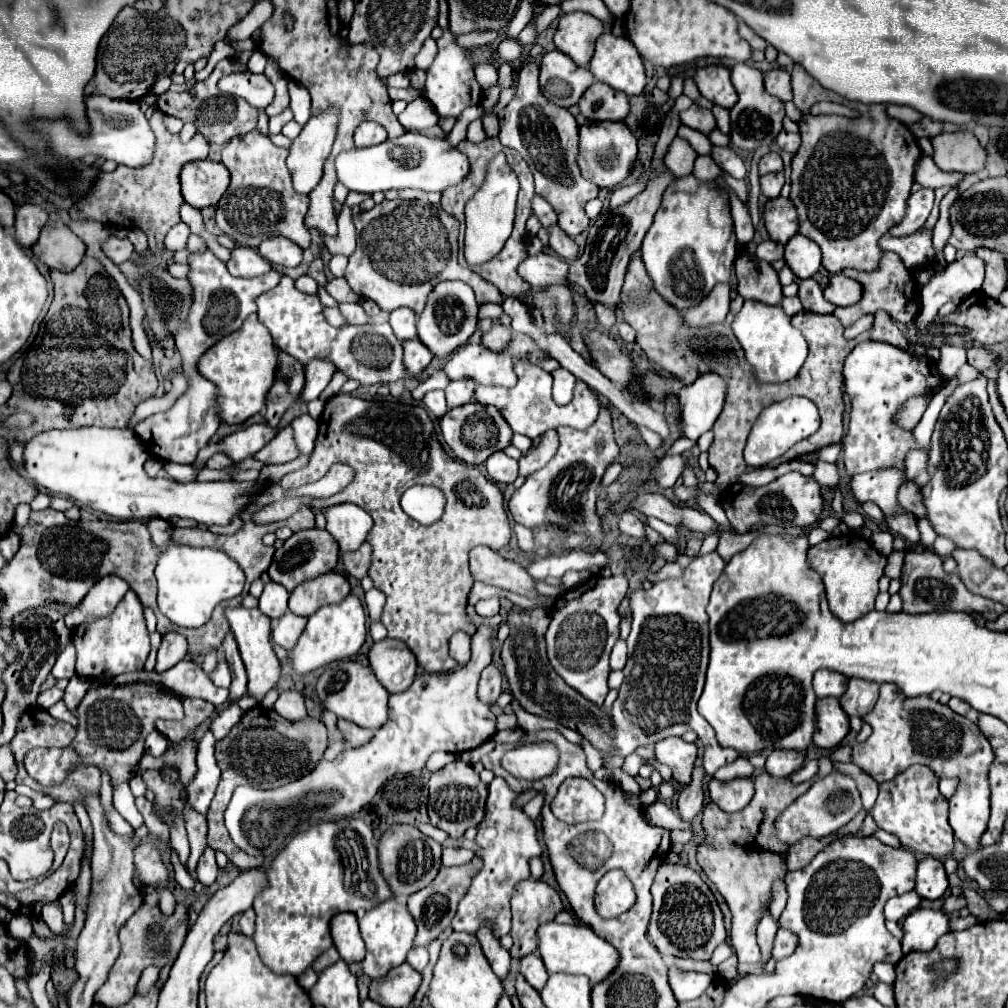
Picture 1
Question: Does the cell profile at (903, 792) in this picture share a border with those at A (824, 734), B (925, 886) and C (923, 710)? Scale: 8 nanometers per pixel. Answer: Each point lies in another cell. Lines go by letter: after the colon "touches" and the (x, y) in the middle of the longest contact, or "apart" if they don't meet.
A: apart
B: touches (934, 857)
C: touches (908, 767)

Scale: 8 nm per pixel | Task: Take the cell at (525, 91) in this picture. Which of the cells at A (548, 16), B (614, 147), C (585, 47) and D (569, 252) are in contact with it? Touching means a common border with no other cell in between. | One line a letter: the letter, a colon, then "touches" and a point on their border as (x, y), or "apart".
A: apart
B: touches (579, 167)
C: apart
D: touches (564, 231)

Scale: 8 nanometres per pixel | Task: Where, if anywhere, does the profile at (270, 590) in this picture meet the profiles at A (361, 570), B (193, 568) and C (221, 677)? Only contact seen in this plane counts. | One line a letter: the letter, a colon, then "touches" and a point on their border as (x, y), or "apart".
A: apart
B: apart
C: apart

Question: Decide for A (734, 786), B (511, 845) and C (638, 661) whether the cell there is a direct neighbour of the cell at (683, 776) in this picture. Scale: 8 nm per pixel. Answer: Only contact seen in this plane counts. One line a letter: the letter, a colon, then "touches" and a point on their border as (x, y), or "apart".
A: apart
B: apart
C: touches (666, 737)

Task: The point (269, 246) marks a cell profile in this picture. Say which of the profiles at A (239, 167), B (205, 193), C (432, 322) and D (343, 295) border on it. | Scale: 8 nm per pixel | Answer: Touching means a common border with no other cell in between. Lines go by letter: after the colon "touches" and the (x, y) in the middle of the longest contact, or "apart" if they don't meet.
A: touches (284, 237)
B: apart
C: apart
D: apart

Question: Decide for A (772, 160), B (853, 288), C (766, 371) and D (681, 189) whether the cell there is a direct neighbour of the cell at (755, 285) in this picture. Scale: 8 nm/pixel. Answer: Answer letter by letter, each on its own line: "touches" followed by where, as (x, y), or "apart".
A: apart
B: apart
C: touches (762, 302)
D: touches (733, 265)

